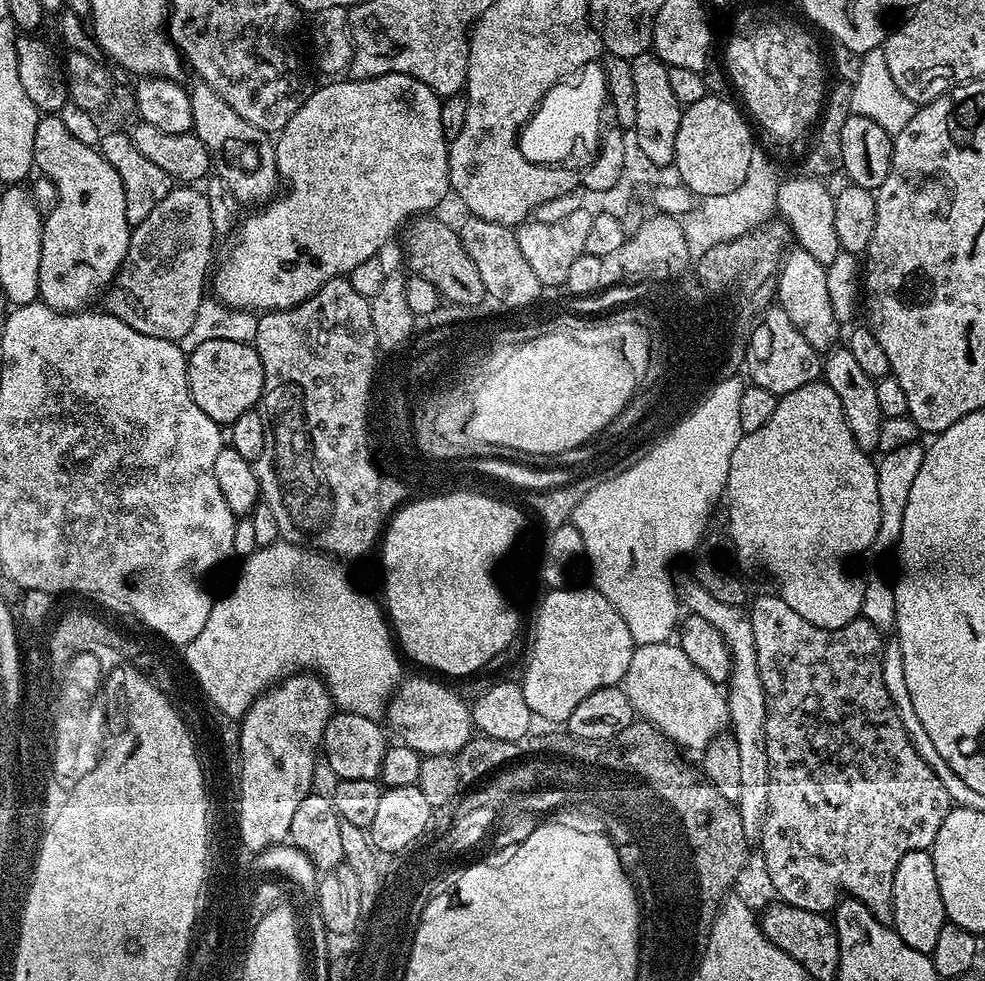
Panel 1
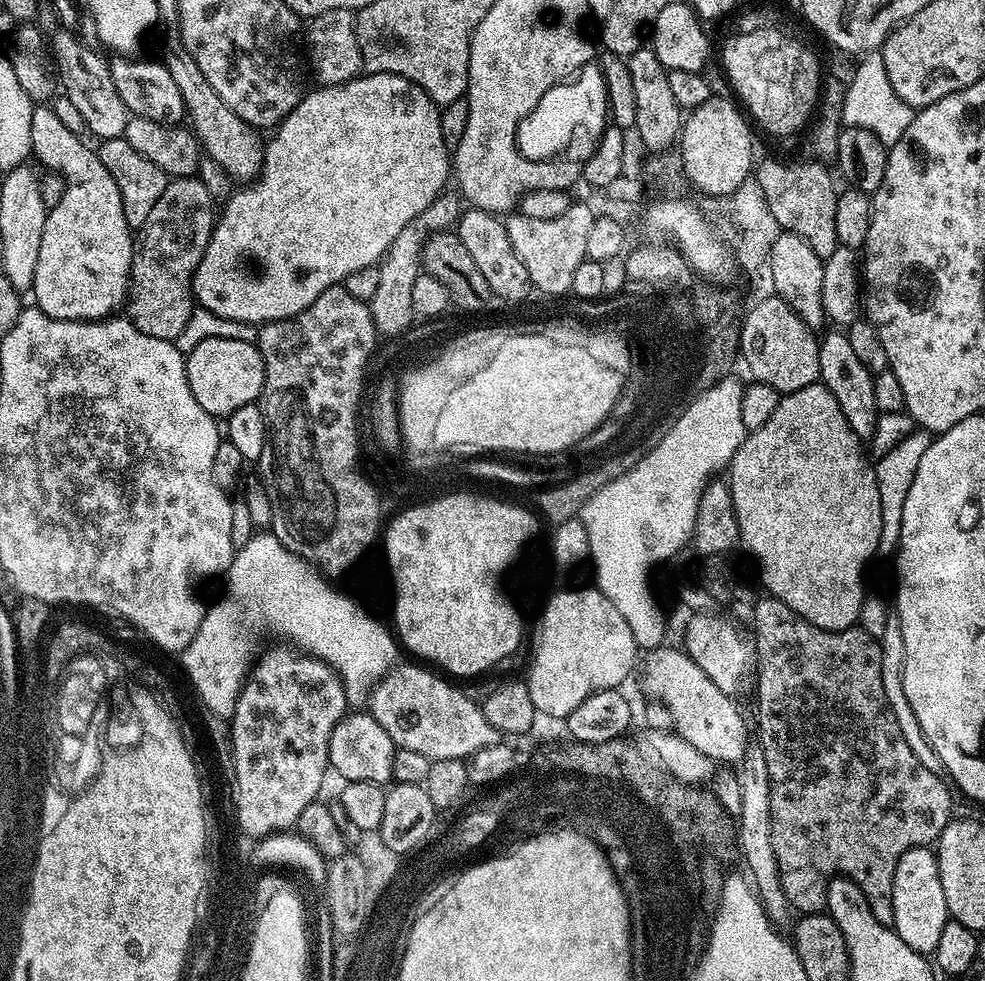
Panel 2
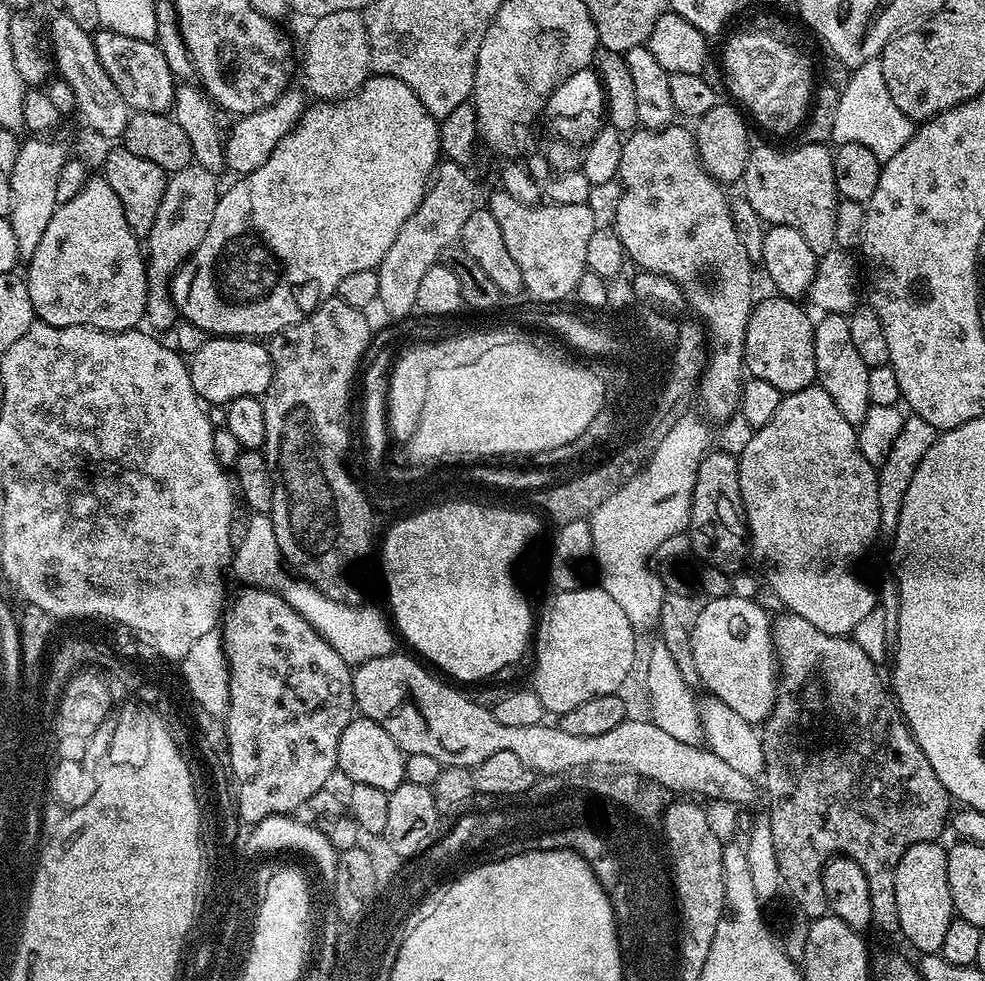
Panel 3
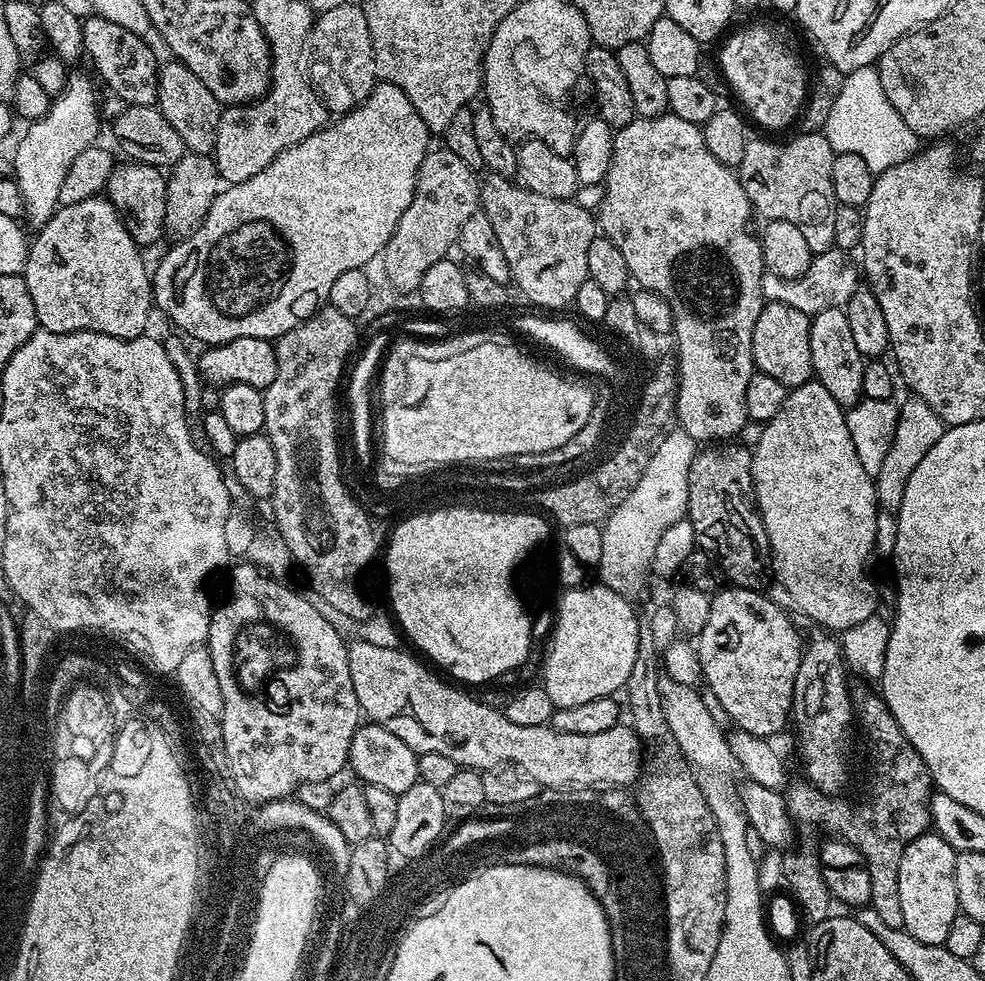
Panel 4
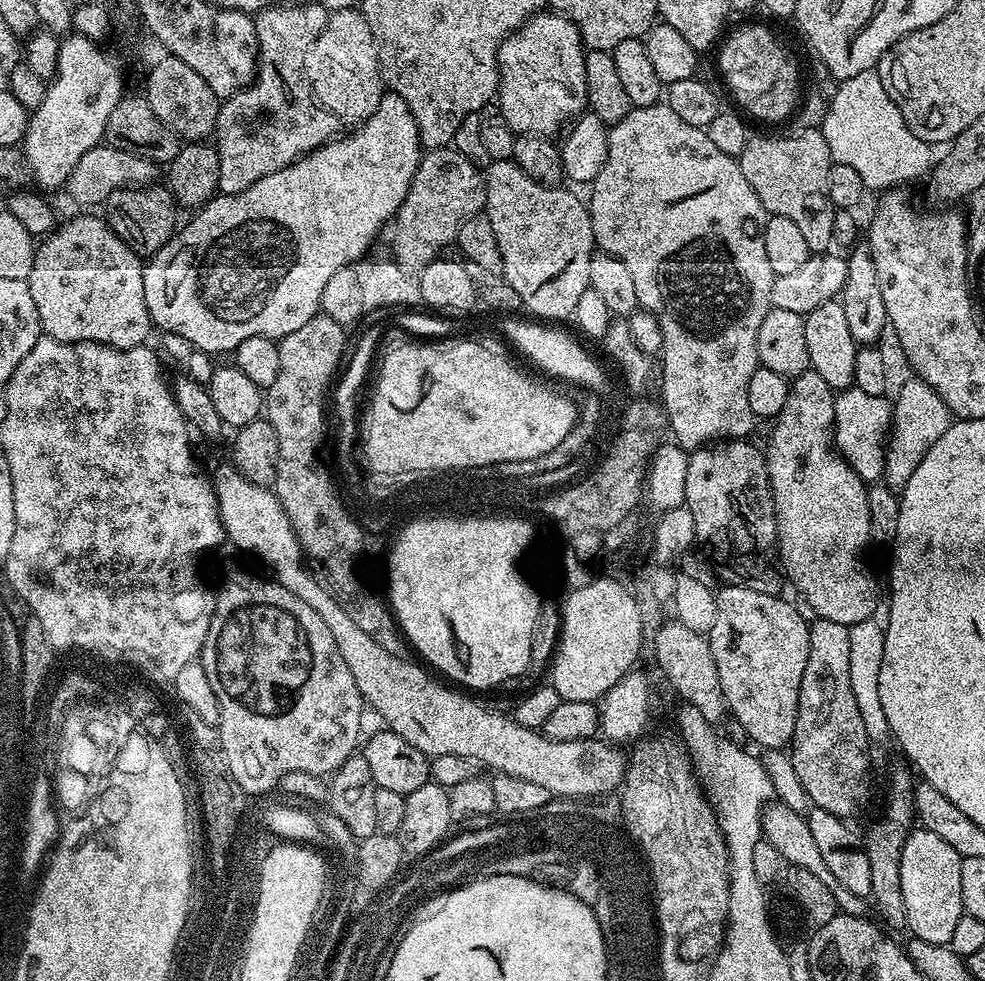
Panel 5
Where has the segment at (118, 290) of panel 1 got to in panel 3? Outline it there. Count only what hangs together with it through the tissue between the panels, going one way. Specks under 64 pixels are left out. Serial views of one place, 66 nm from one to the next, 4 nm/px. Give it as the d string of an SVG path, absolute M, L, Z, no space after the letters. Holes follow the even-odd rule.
M195 162L167 177L165 194L154 217L153 228L146 235L146 267L148 269L148 297L146 298L146 324L149 329L171 329L177 323L178 313L170 291L172 275L192 255L193 250L206 238L210 221L214 219L214 206L220 201L217 175Z

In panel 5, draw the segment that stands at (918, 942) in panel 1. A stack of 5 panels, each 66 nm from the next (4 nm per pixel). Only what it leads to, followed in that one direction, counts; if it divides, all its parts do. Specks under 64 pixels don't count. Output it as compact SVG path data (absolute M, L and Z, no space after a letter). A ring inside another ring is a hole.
M922 826L909 831L905 838L905 845L901 848L901 886L902 897L905 898L906 918L908 919L907 931L915 939L931 944L946 944L954 934L954 926L958 918L966 913L962 902L962 857L947 842L942 842L938 834L928 832Z

